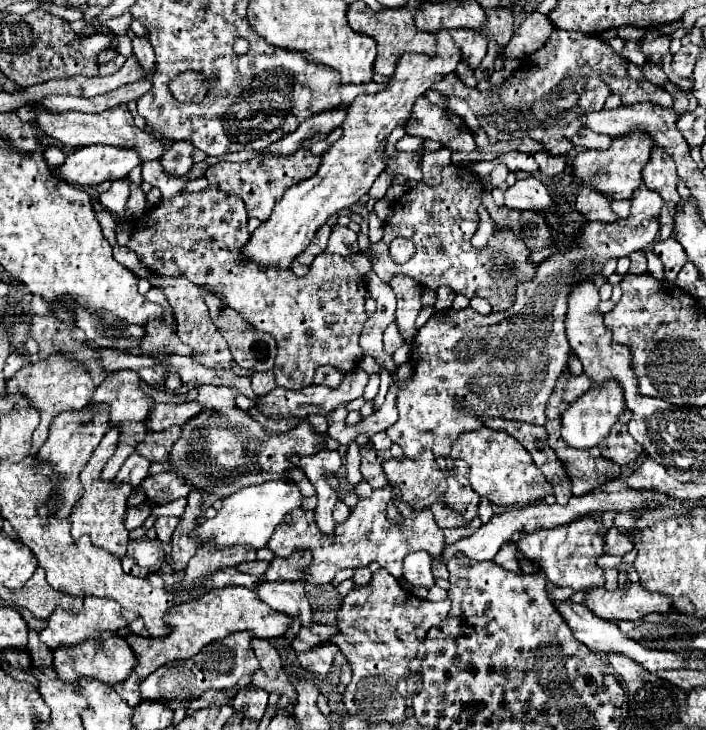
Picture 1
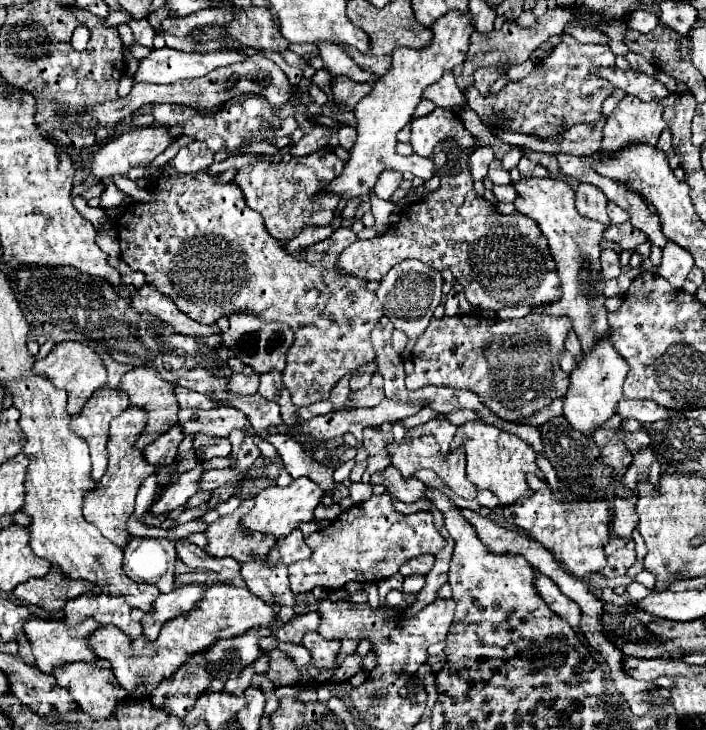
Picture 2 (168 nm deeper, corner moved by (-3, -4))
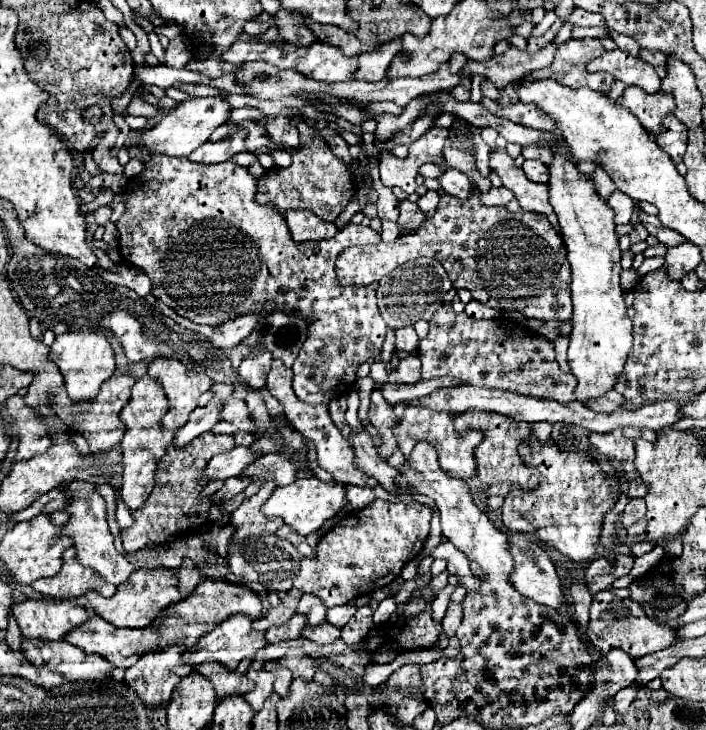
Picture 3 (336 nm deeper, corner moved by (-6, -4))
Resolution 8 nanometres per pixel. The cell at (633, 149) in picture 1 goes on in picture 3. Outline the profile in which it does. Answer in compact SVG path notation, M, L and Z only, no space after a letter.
M631 85L623 91L621 105L631 109L631 113L651 135L659 135L661 119L675 109L675 99L671 97L671 93L665 93L665 91L647 95L643 89Z

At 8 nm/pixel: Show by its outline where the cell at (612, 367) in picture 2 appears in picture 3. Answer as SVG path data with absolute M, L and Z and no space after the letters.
M555 153L549 169L549 197L551 205L557 213L561 237L567 247L567 261L571 265L571 293L573 293L573 317L571 317L571 343L569 343L569 367L571 373L577 377L577 389L575 397L577 401L585 403L593 397L599 397L613 389L617 377L621 375L627 355L633 345L631 337L631 319L627 317L627 307L623 301L623 289L621 289L621 249L619 249L619 237L615 233L615 221L611 207L599 199L595 193L595 185L591 185L591 177L585 173L579 173L575 161L571 157Z

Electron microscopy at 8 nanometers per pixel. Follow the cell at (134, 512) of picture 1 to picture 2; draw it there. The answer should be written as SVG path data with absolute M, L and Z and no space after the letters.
M194 467L186 473L180 475L180 479L170 485L162 497L158 497L158 501L150 507L148 511L148 517L160 517L160 515L166 515L178 507L182 507L196 491L198 491L198 481L200 481L200 475L202 475L202 467Z

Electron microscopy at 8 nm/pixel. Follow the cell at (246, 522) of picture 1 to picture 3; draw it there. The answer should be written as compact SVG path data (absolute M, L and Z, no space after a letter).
M301 477L297 481L293 481L291 485L285 487L277 487L275 493L269 497L269 501L263 505L263 513L267 517L283 517L285 523L289 527L293 527L297 533L301 535L309 535L317 529L321 529L321 525L339 515L339 511L347 505L347 489L343 483L331 481L331 483L323 483L317 477Z

